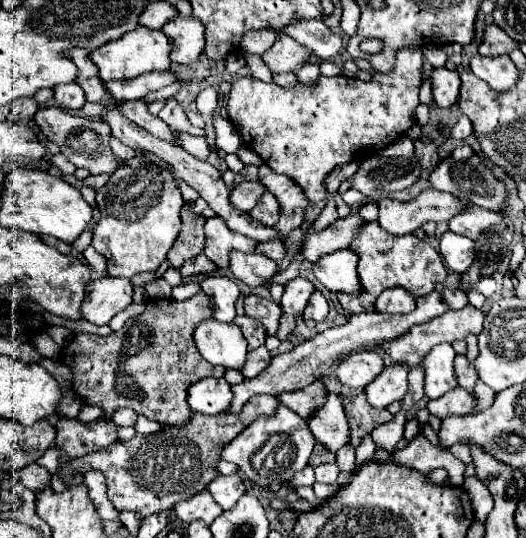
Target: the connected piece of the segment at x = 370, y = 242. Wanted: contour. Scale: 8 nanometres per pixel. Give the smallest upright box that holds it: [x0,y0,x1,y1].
[338,221,446,315]

